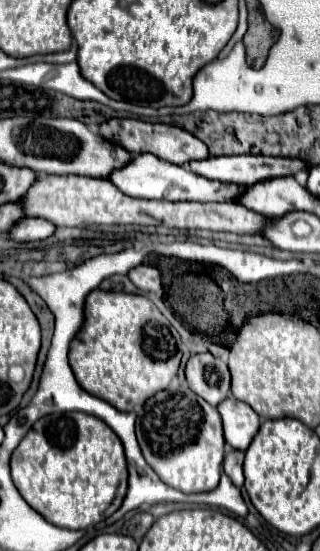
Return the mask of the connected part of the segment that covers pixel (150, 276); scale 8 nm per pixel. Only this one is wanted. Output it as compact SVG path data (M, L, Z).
M136 266L134 270L130 270L128 278L146 292L160 292L162 290L162 280L160 280L160 270L154 266Z

